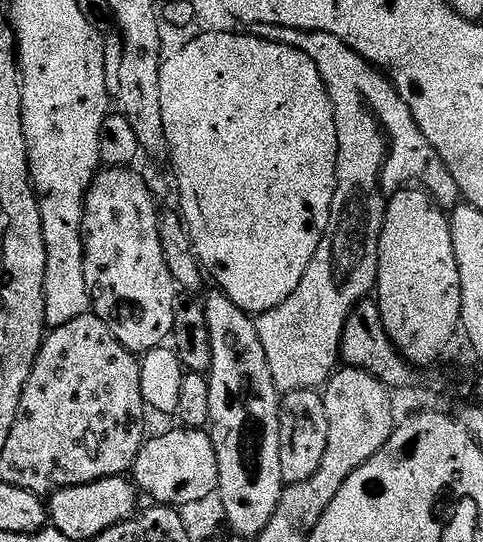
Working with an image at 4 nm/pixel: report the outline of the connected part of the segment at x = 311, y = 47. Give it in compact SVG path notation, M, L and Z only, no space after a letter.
M251 24L250 33L262 41L285 43L297 47L322 73L322 81L330 93L334 105L334 121L338 129L338 165L336 166L336 192L332 202L332 216L328 234L324 236L318 253L310 261L298 289L282 305L264 311L256 319L258 337L262 337L262 349L270 361L274 381L281 392L311 391L320 389L336 374L342 354L340 346L348 319L360 303L376 291L376 272L378 270L378 236L384 214L388 212L388 202L399 191L416 184L427 190L437 203L451 209L461 202L460 189L452 176L452 170L440 159L435 148L426 139L416 123L406 101L402 99L396 86L380 68L368 63L350 45L330 33L299 31L282 25Z

